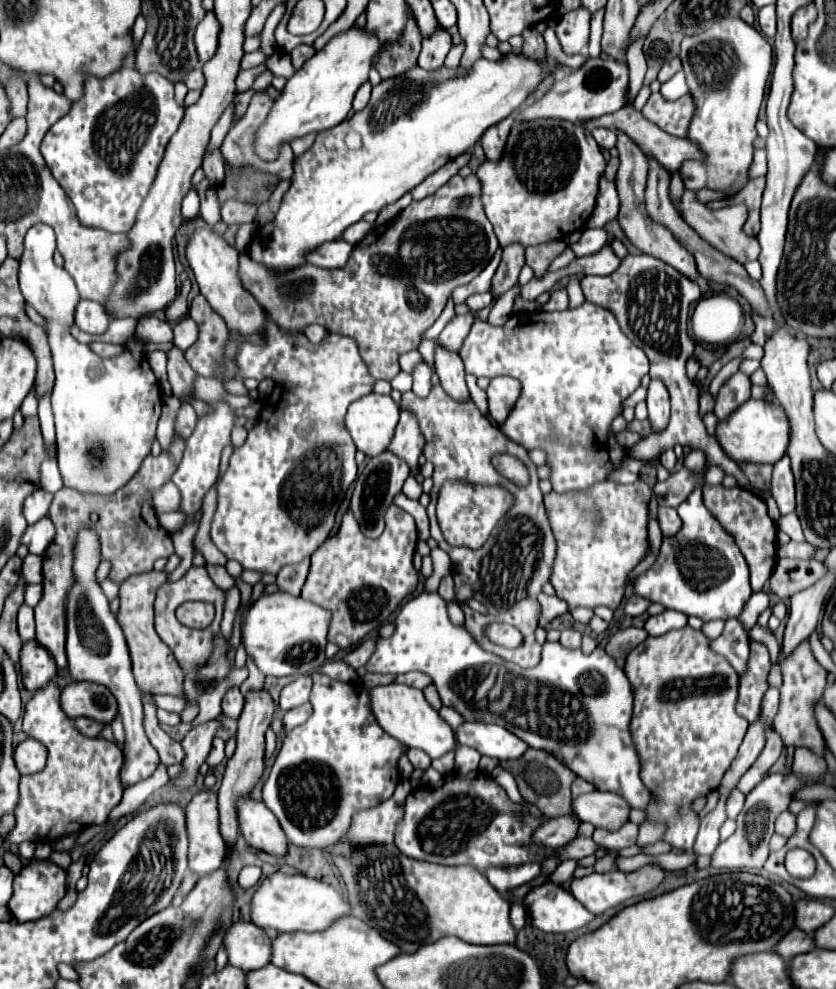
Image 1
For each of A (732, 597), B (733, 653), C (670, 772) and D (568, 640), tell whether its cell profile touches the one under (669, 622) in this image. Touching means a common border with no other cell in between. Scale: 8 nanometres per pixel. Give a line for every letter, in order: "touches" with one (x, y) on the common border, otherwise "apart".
A: touches (676, 610)
B: apart
C: touches (667, 631)
D: apart

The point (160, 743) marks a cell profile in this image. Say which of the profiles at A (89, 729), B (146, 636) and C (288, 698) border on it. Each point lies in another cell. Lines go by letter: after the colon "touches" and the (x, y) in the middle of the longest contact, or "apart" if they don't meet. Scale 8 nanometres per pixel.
A: apart
B: touches (147, 690)
C: apart

